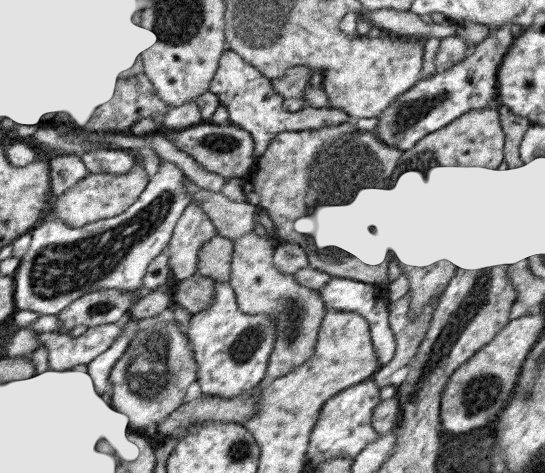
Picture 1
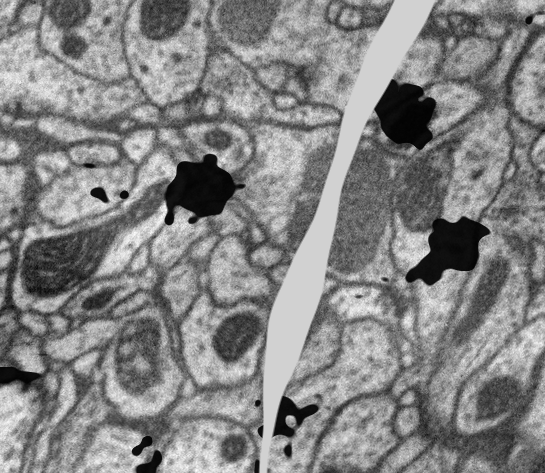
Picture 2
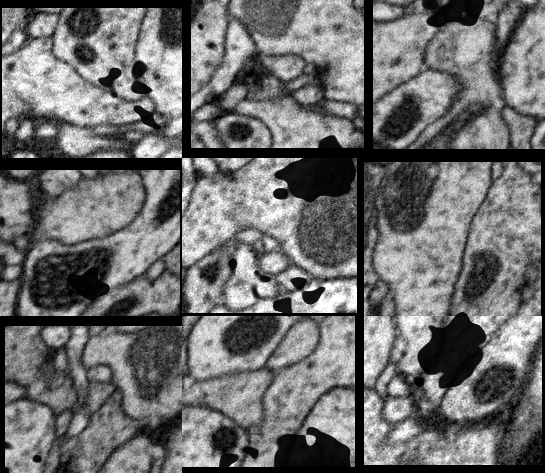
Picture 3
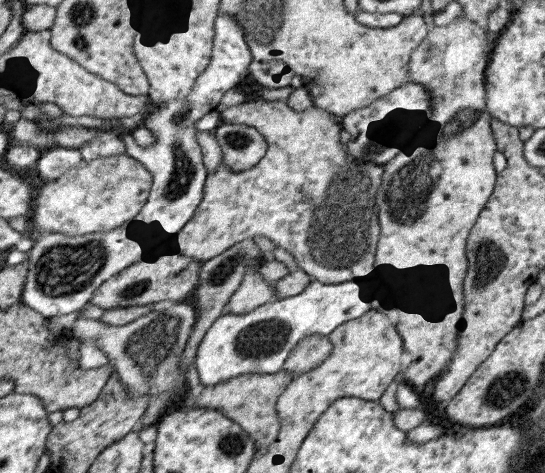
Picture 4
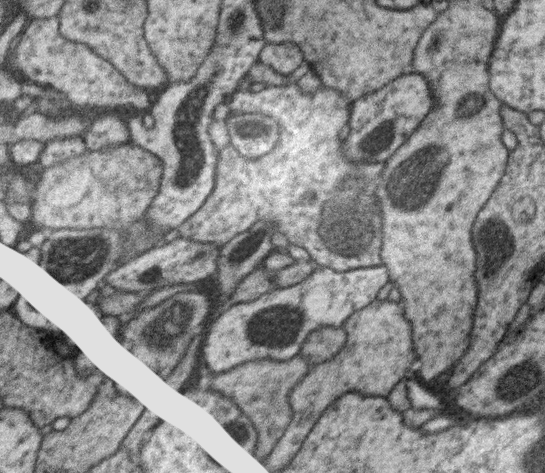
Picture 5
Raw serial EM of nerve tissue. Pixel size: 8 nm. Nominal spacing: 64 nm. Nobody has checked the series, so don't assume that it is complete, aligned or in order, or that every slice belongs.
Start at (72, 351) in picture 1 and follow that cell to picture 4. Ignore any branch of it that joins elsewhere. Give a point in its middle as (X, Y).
(147, 353)

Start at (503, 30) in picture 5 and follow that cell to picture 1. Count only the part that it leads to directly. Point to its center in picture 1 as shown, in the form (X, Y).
(533, 81)

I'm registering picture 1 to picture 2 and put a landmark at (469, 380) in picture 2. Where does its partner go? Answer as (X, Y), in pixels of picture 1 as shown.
(459, 377)

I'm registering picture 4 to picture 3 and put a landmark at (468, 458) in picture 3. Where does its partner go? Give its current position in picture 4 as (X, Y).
(472, 467)

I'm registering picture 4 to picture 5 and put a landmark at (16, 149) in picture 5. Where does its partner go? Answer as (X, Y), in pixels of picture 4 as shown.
(12, 155)

